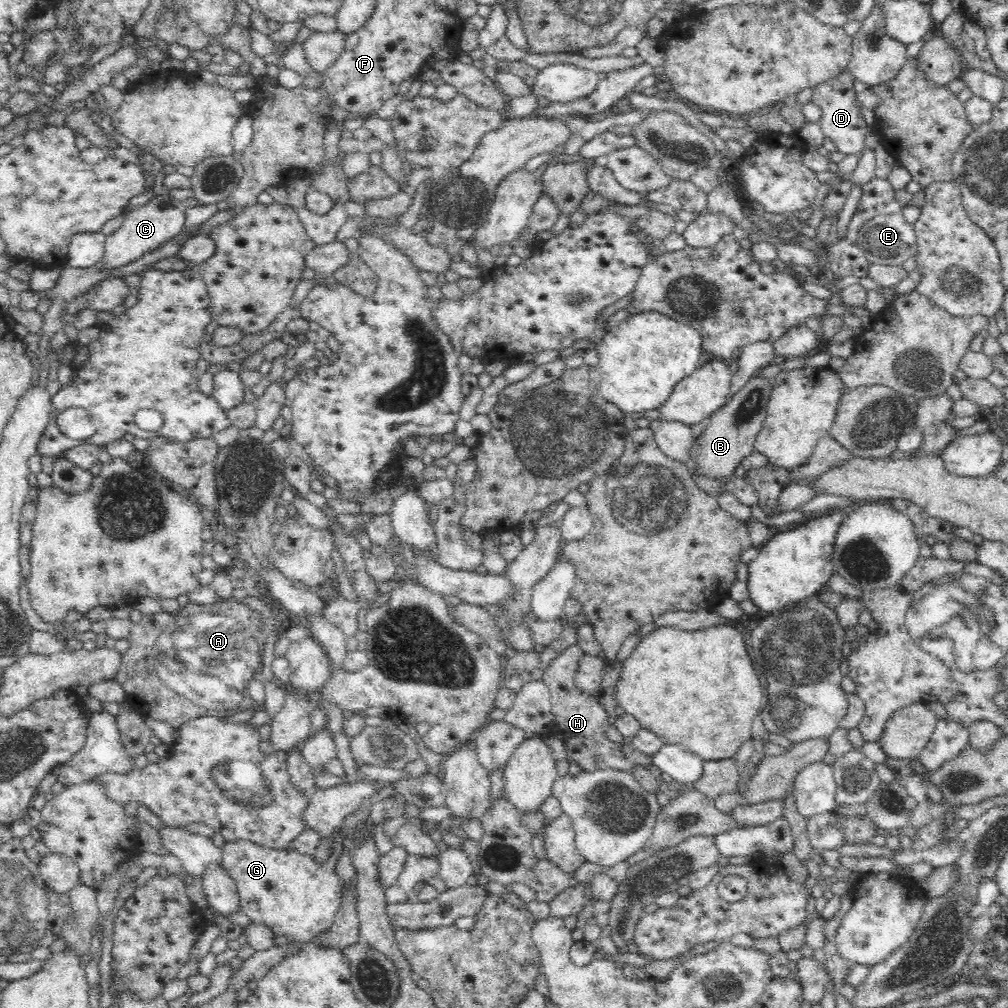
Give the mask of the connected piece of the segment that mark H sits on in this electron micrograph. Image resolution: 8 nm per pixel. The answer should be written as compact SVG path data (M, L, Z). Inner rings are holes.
M571 644L561 656L558 656L546 669L542 682L549 688L551 694L552 723L546 727L546 736L560 739L564 745L564 759L569 764L574 762L580 767L580 772L610 769L633 774L636 767L649 770L653 764L653 756L641 753L632 744L610 741L606 737L606 729L610 721L604 707L600 705L597 696L584 695L574 685L574 676L579 668L579 661L585 653L577 644Z

